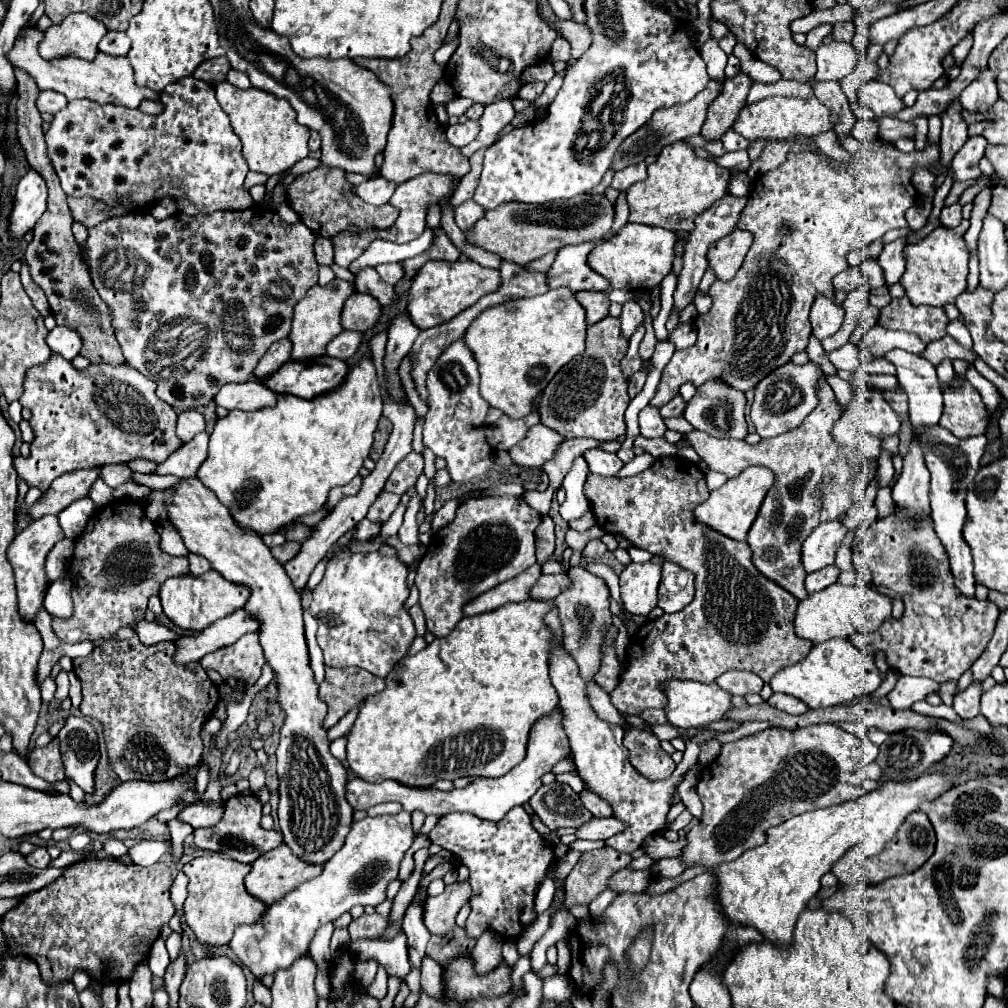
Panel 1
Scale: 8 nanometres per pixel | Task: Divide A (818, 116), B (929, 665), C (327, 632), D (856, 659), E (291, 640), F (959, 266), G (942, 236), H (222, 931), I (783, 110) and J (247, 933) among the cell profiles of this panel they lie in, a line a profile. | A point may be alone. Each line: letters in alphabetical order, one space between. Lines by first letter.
A I
B
C
D
E
F G
H
J

